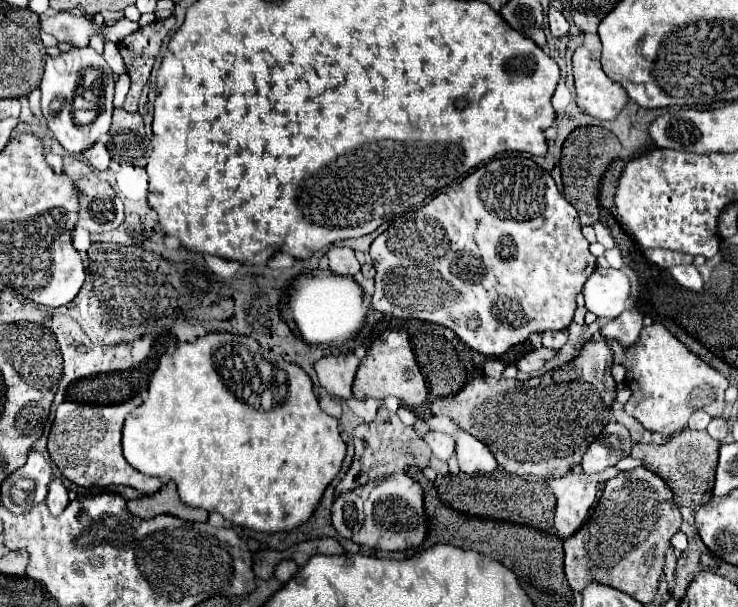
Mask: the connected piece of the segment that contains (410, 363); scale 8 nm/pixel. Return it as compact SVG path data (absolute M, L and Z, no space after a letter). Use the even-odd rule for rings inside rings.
M387 330L383 332L373 348L367 352L367 358L361 362L355 382L353 382L353 396L357 400L365 398L389 398L395 396L403 400L407 406L421 406L427 400L427 386L425 378L419 372L419 366L415 362L409 336L405 330Z

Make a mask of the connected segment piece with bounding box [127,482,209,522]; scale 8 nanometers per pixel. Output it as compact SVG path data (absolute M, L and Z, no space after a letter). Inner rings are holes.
M175 482L165 484L159 492L151 496L129 500L127 508L135 518L141 518L141 520L149 520L159 514L171 514L171 516L177 516L189 522L205 522L209 516L209 512L203 508L193 508L193 506L183 504L177 494Z

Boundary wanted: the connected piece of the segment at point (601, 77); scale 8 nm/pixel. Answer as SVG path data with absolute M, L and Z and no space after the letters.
M585 46L573 52L573 76L577 106L593 118L613 120L629 100L625 88L603 72L599 56Z

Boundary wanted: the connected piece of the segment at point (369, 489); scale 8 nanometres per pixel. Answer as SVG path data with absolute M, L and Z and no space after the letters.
M391 474L387 478L367 482L347 494L339 494L331 512L333 526L343 538L377 550L409 550L421 546L429 534L423 488L407 474Z

